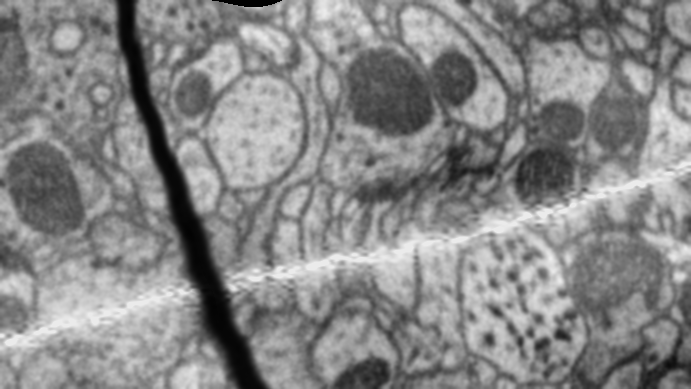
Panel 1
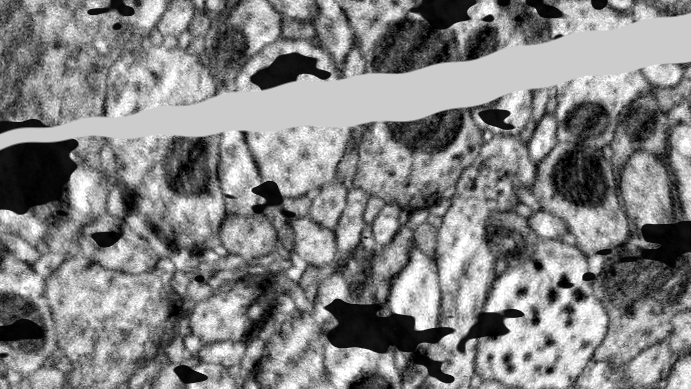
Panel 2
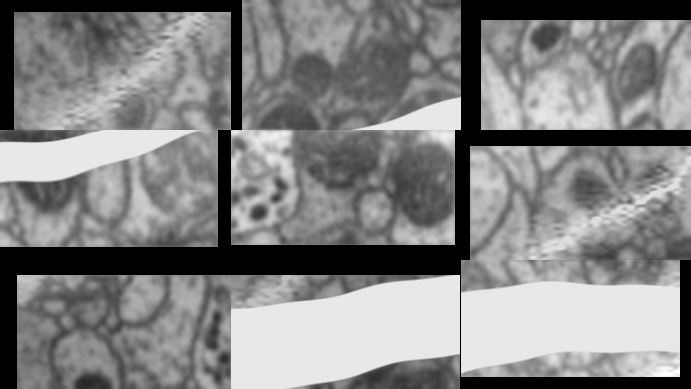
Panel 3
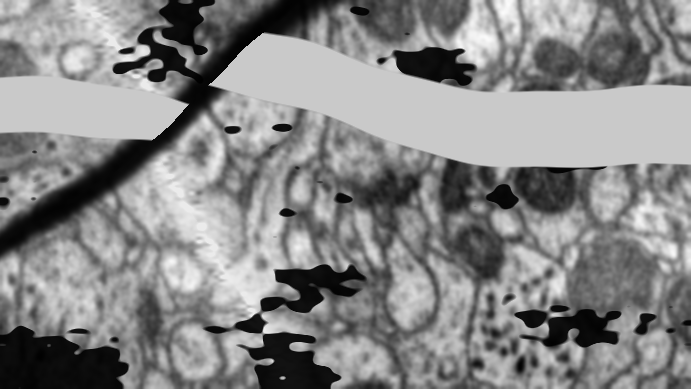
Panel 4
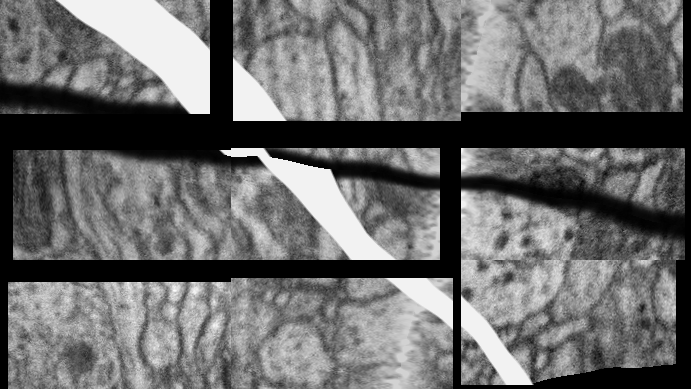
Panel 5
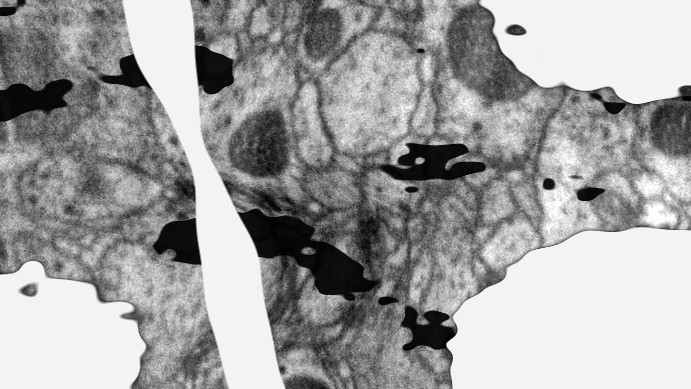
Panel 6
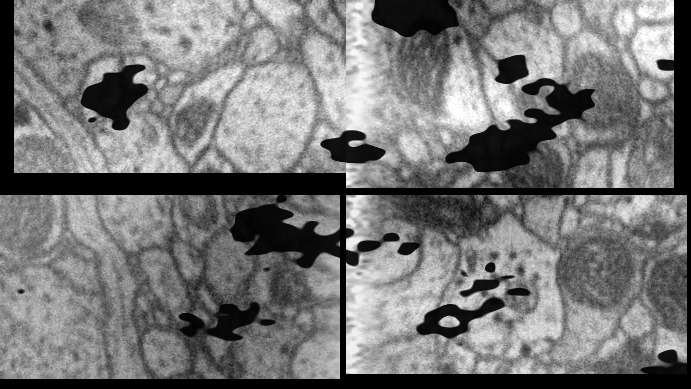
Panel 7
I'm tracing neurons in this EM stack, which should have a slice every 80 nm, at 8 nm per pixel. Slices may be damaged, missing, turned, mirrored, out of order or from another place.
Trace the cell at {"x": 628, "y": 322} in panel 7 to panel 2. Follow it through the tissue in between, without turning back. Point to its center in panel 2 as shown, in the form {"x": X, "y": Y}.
{"x": 689, "y": 330}

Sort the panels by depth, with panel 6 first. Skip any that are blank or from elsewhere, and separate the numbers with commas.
6, 2, 1, 4, 3, 7, 5

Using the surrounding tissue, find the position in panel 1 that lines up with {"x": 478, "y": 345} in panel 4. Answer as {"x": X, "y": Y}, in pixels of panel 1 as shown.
{"x": 468, "y": 320}

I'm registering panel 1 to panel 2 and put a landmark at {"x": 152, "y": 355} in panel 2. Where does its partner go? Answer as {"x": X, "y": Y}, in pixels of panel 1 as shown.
{"x": 179, "y": 353}

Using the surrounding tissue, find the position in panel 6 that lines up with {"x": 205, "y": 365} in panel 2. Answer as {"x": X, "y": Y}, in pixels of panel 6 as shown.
{"x": 297, "y": 352}

